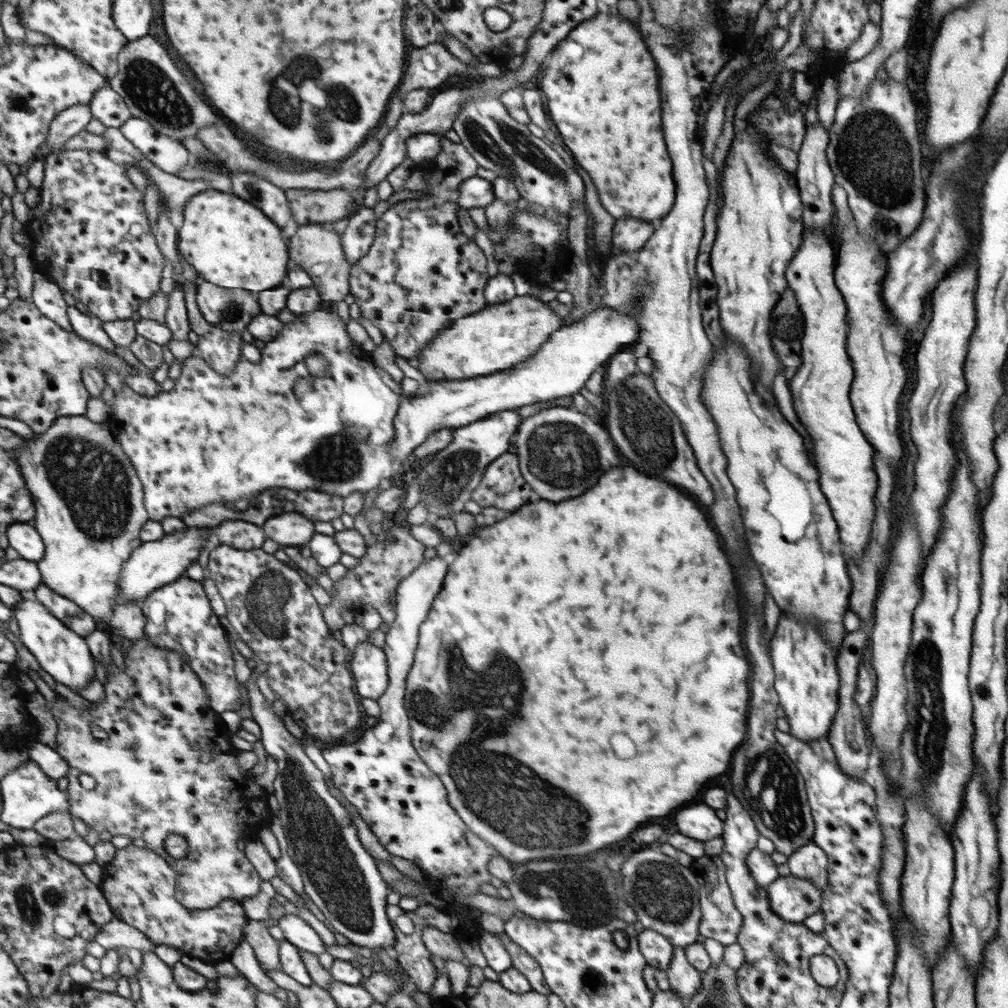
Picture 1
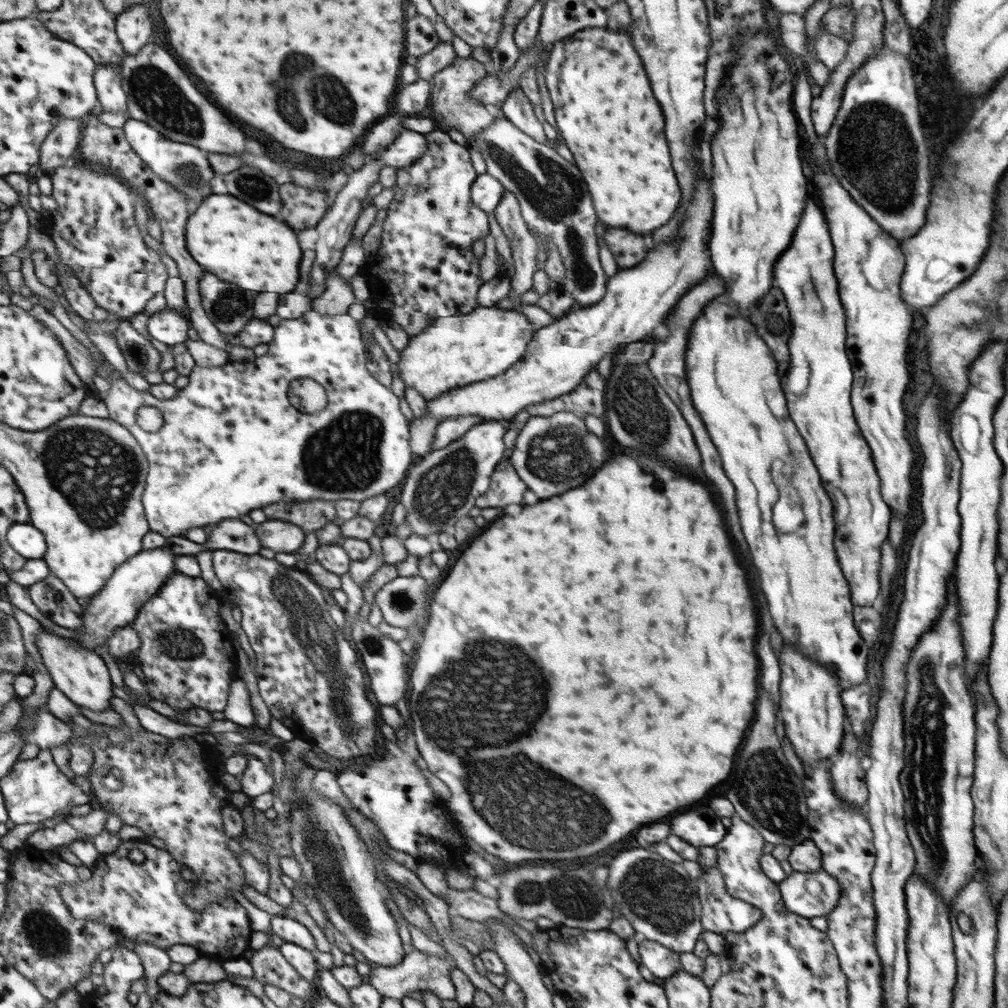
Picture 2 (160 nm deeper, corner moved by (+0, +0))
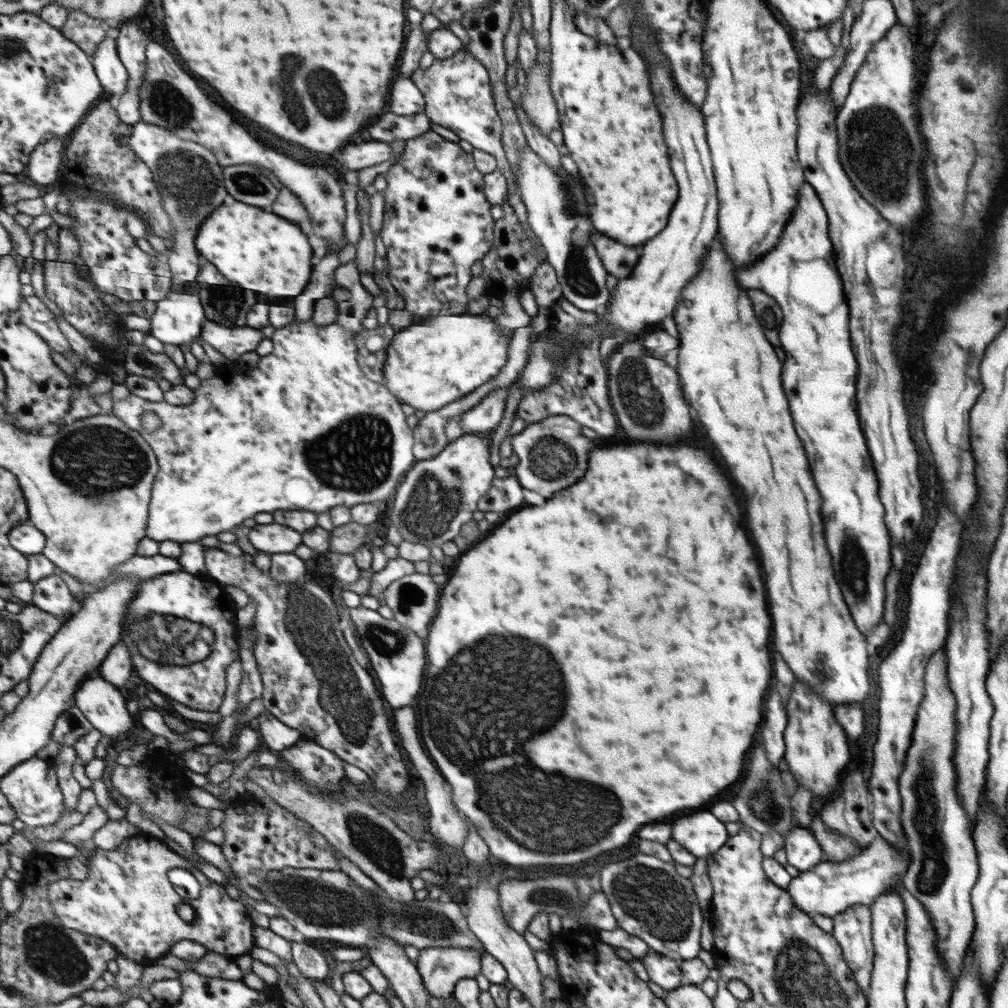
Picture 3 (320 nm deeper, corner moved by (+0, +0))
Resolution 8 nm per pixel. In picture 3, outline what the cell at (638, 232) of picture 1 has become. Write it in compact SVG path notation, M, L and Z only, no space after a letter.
M603 234L593 236L591 244L596 247L598 256L606 265L607 272L616 279L627 278L639 258L639 248L627 248L621 243L617 244L609 240Z

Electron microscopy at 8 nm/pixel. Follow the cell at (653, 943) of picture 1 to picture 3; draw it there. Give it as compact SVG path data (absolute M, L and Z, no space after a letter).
M648 950L640 961L648 974L648 980L657 984L664 991L673 990L681 984L678 961L671 960L653 950Z

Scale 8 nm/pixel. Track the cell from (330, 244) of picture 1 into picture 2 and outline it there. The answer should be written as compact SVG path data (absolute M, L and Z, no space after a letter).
M333 268L328 274L325 292L315 299L312 310L337 316L347 314L349 306L356 303L352 288L337 268Z

